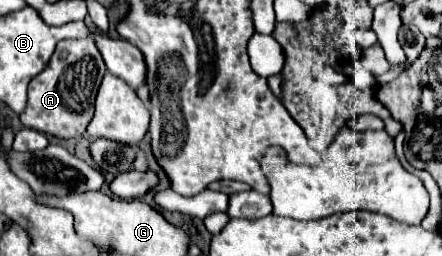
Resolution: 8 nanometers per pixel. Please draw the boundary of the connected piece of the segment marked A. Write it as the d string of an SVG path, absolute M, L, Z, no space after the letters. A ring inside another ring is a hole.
M91 37L59 41L47 67L29 83L27 107L19 115L21 123L29 129L51 133L55 137L79 137L85 133L93 109L95 93L99 91L105 75L105 63Z

